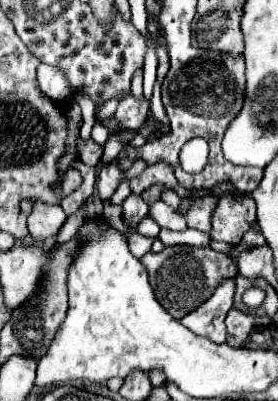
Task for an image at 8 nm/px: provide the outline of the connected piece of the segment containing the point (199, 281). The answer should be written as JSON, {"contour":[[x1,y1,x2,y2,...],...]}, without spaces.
{"contour":[[171,246,165,248,161,254,147,252,141,262,149,270,149,282,153,284,155,296,161,302,161,306,177,316,183,318,193,308,199,308,209,296,213,294,213,288,221,282,227,280,229,276,237,274,237,264,235,260,229,260,227,254,219,254,211,248,195,248,195,246]]}

